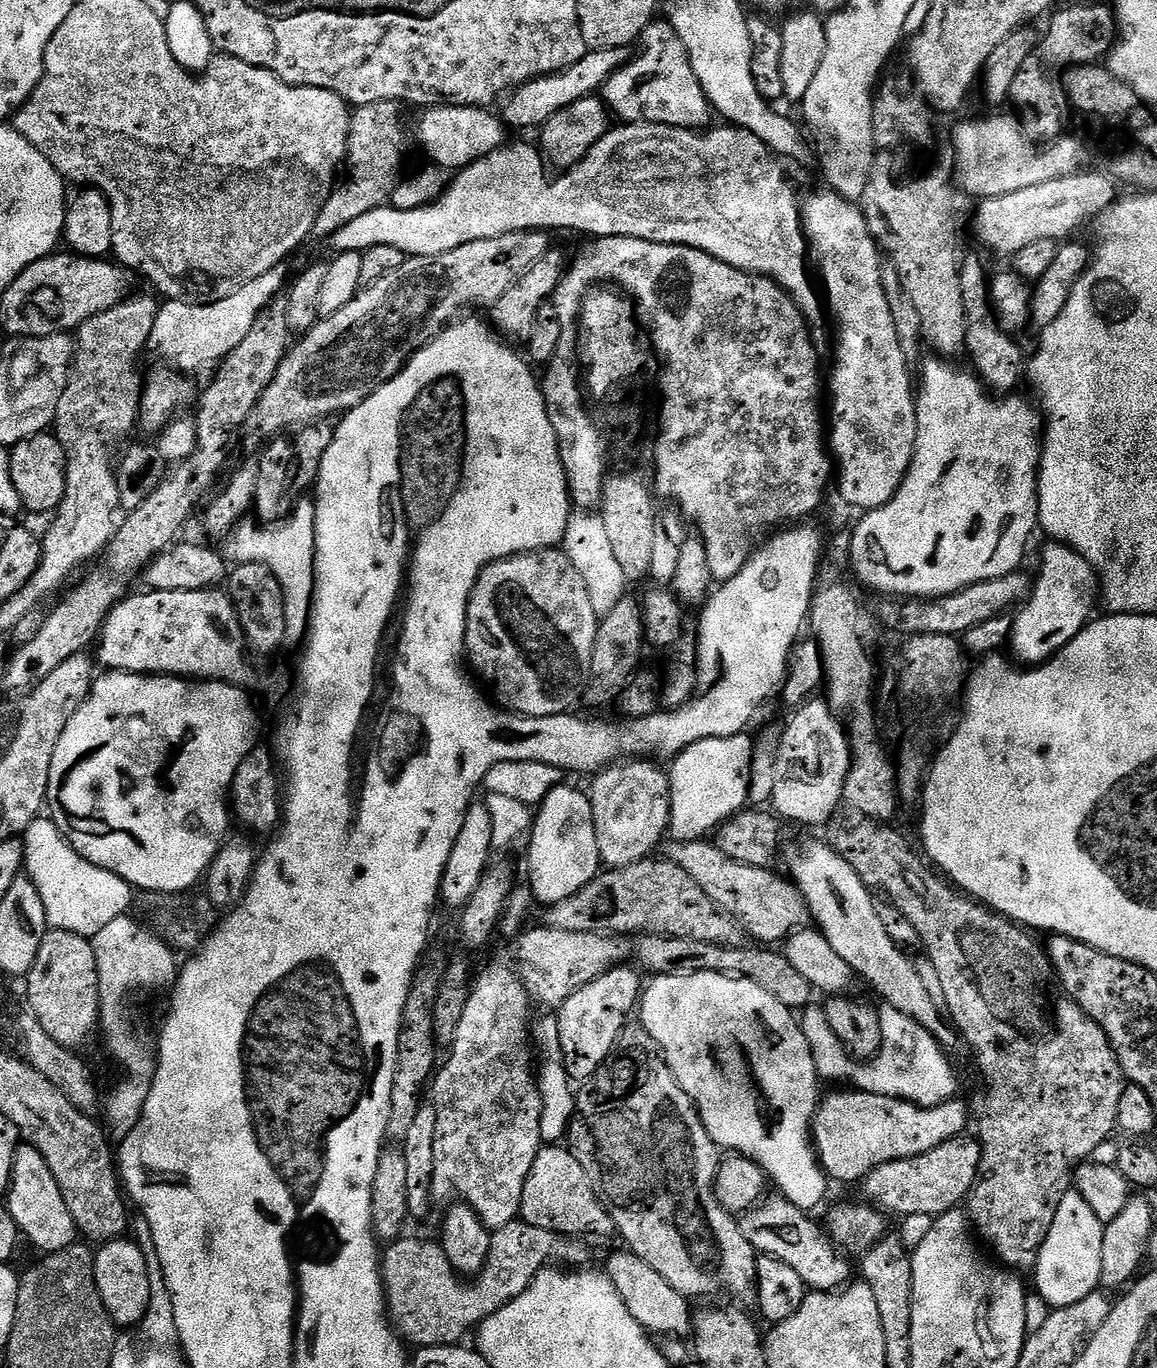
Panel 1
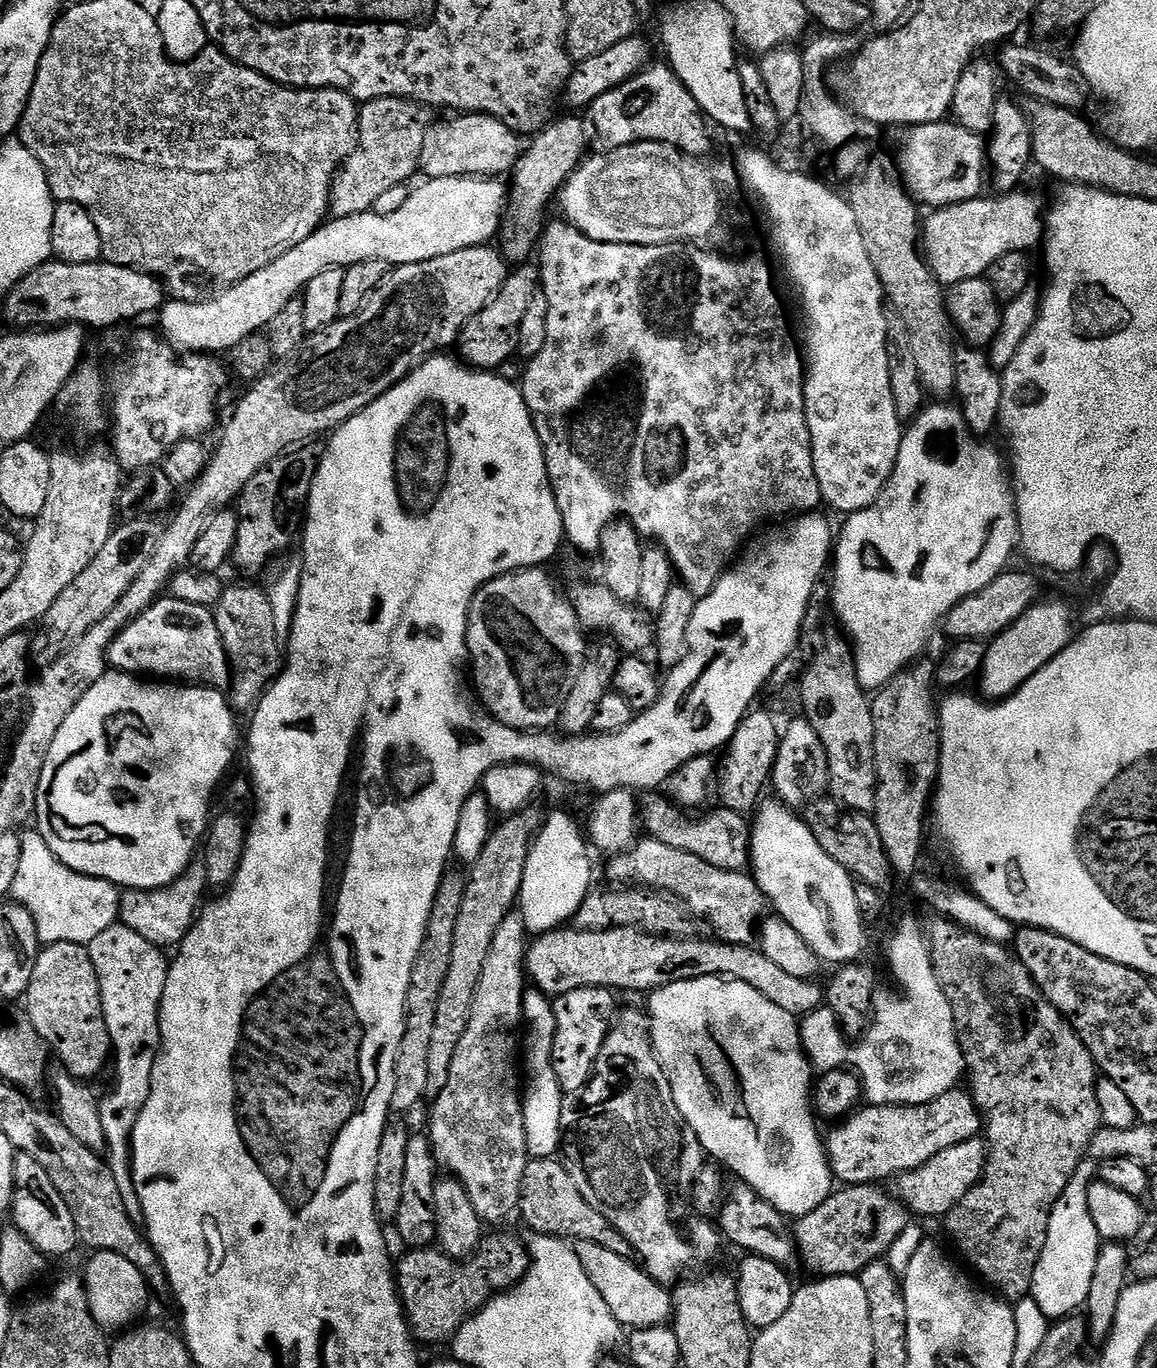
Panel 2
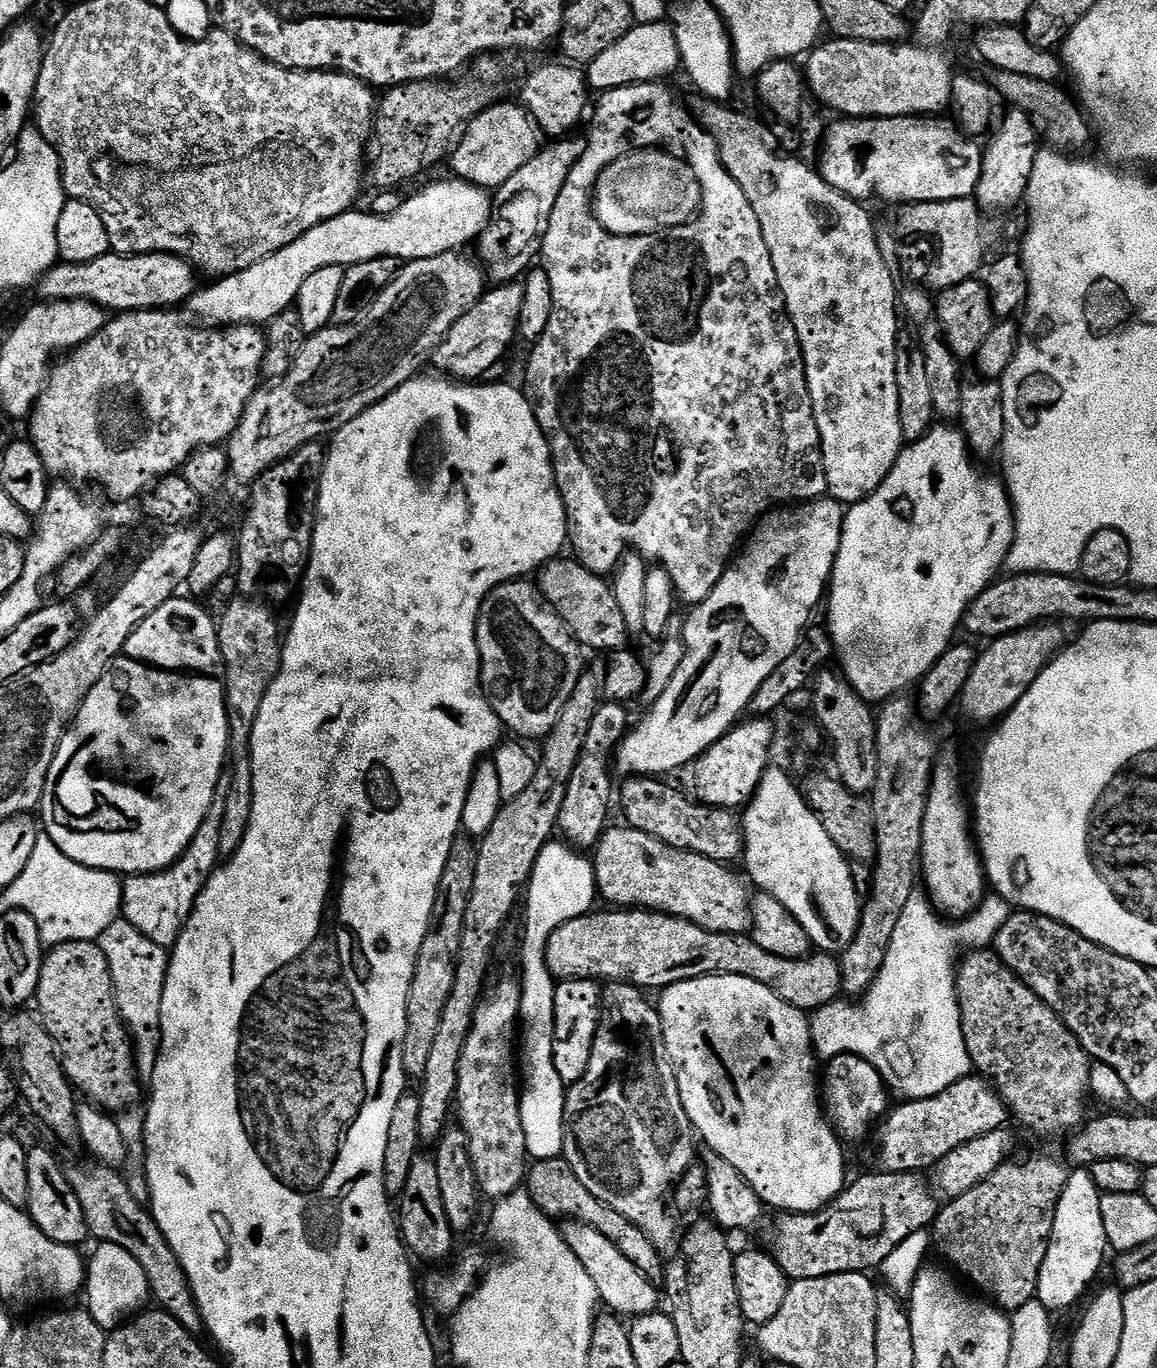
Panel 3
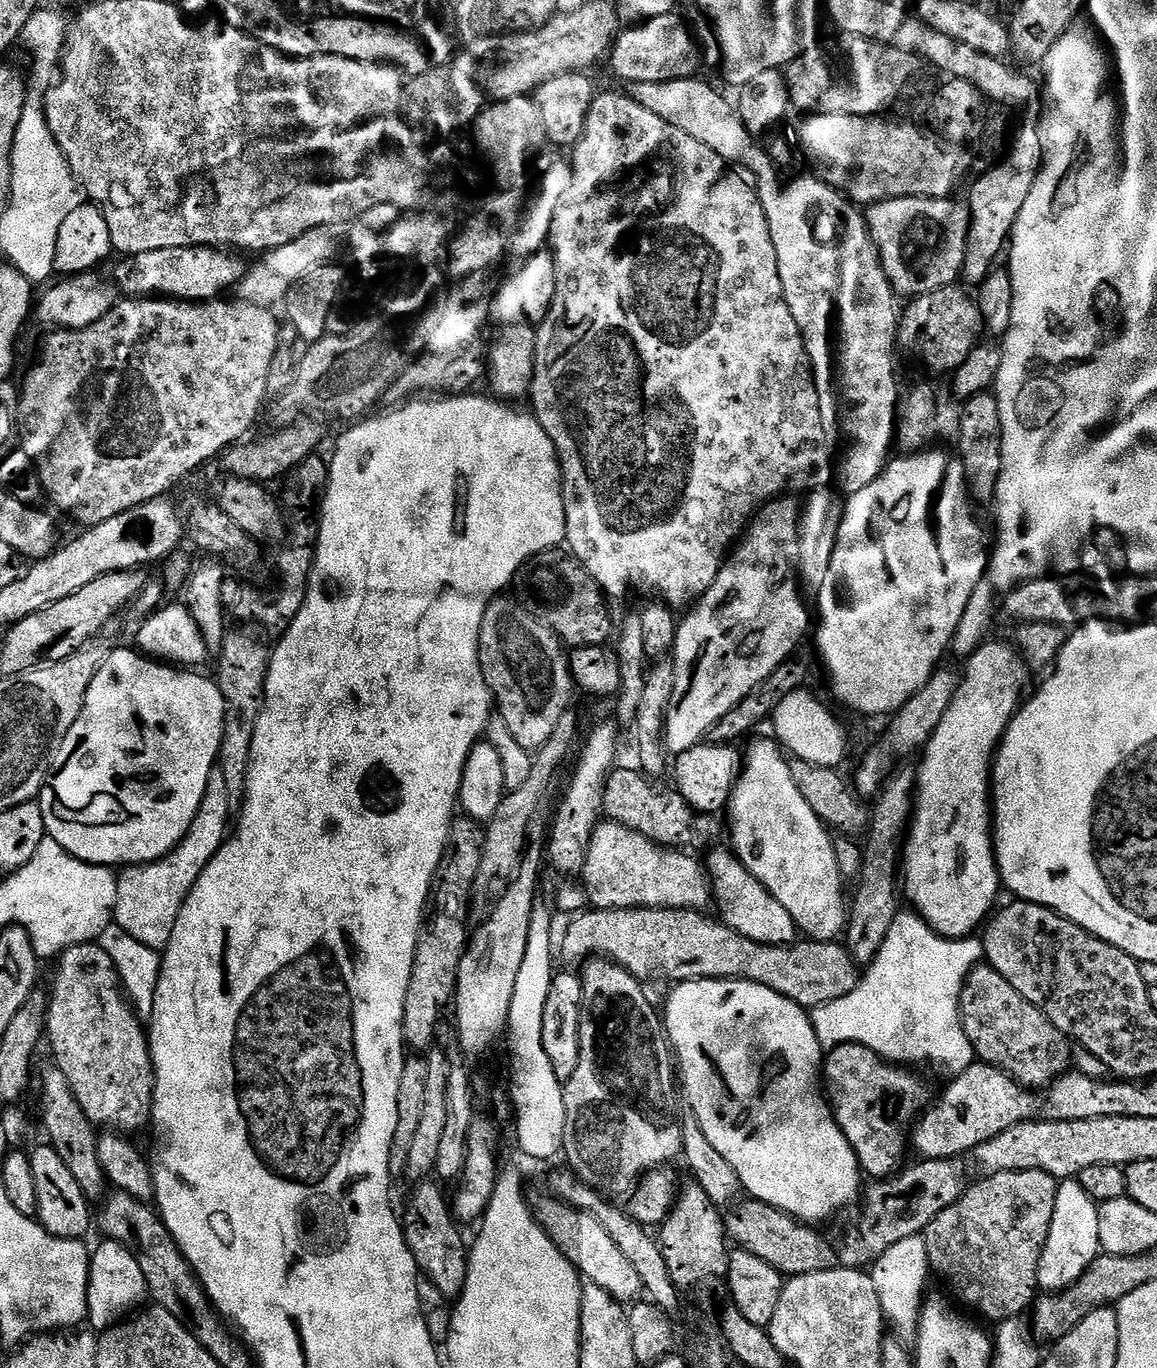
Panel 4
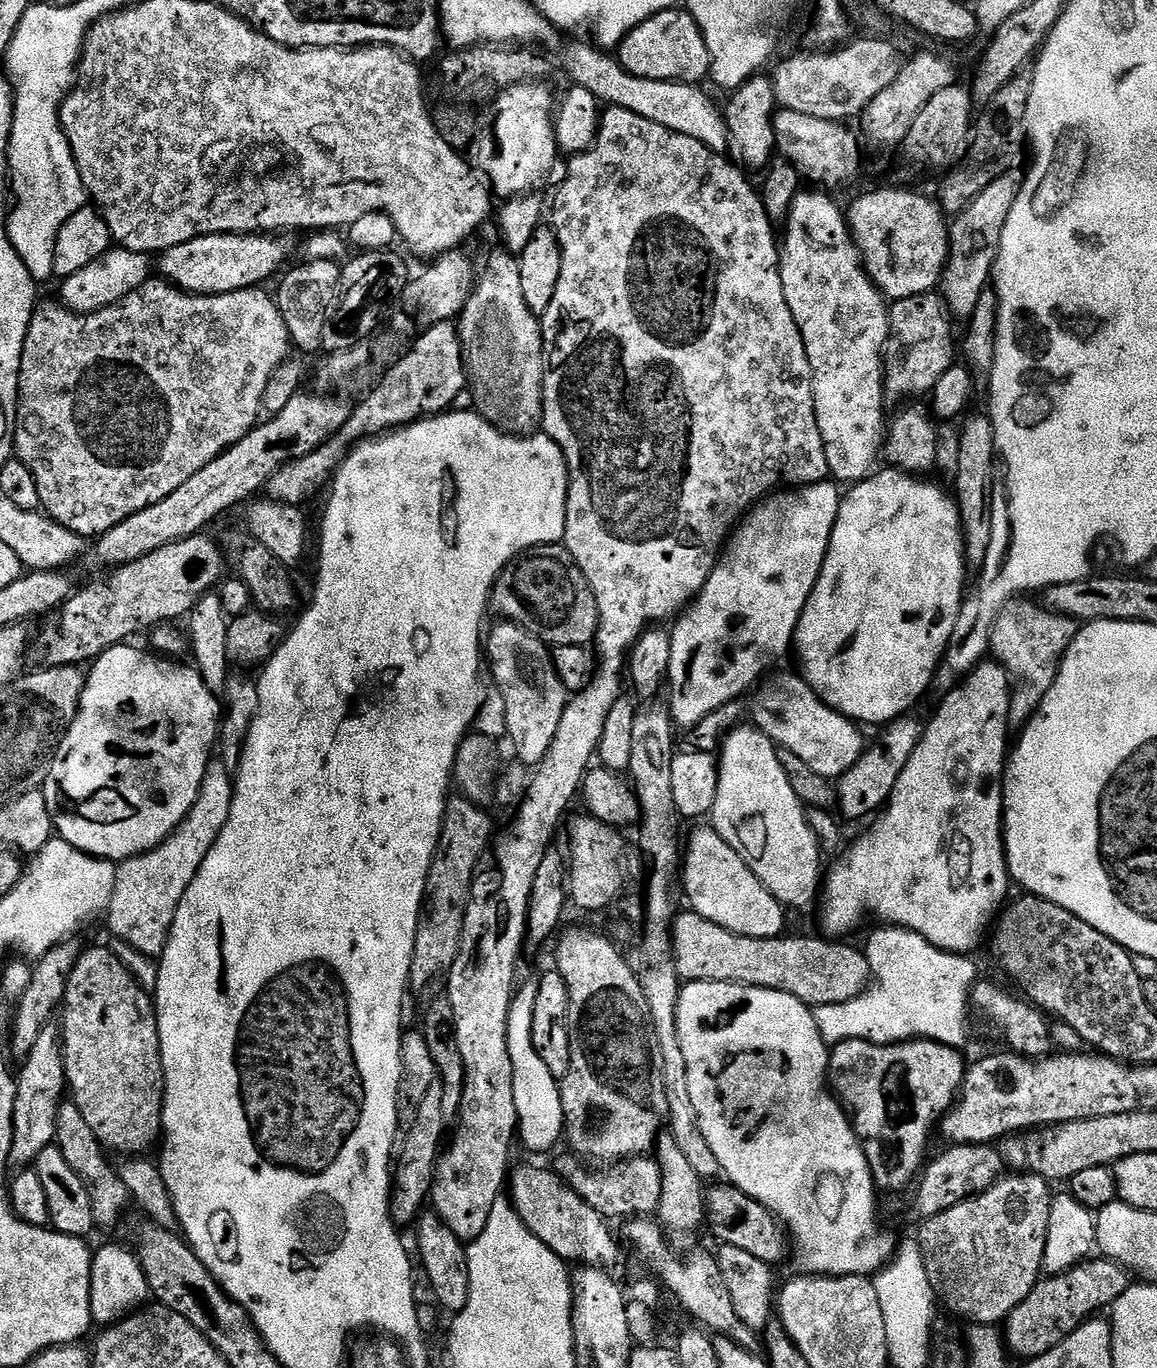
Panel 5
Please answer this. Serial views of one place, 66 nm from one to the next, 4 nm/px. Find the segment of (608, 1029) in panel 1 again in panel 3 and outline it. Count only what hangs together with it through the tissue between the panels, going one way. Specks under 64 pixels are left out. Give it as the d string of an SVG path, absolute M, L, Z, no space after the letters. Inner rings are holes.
M565 980L557 983L554 994L554 1070L566 1086L578 1082L590 1062L594 1034L600 1024L600 997L602 988L590 980Z

